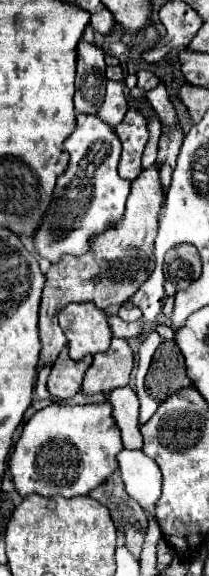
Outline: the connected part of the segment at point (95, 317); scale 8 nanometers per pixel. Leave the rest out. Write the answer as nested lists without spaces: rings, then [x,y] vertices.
[[[67,304],[59,312],[59,324],[67,336],[71,360],[109,350],[113,336],[107,314],[95,304]]]

